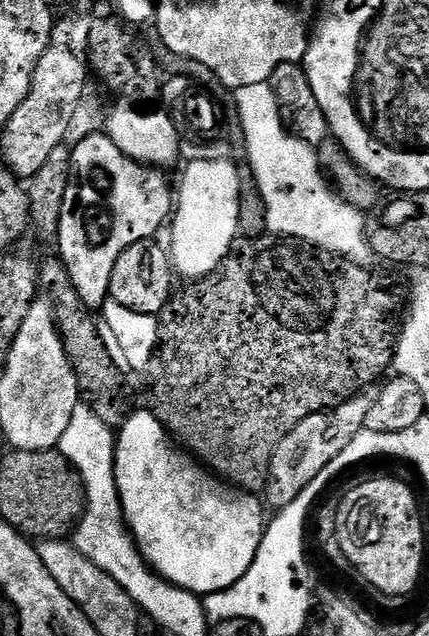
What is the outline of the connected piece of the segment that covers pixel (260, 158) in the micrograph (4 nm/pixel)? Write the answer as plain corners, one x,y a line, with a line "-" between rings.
264,82
242,87
235,90
233,97
238,103
243,133
247,139
248,156
246,159
251,163
260,194
263,202
266,203
269,232
275,236
297,237
310,245
316,245
319,249
326,249
329,253
345,257
347,261
367,262
367,257
371,258
373,252
368,245
365,214
350,207
350,203
342,200
339,194
332,189
320,169
315,148
288,132
287,126
281,119
280,108
271,84

